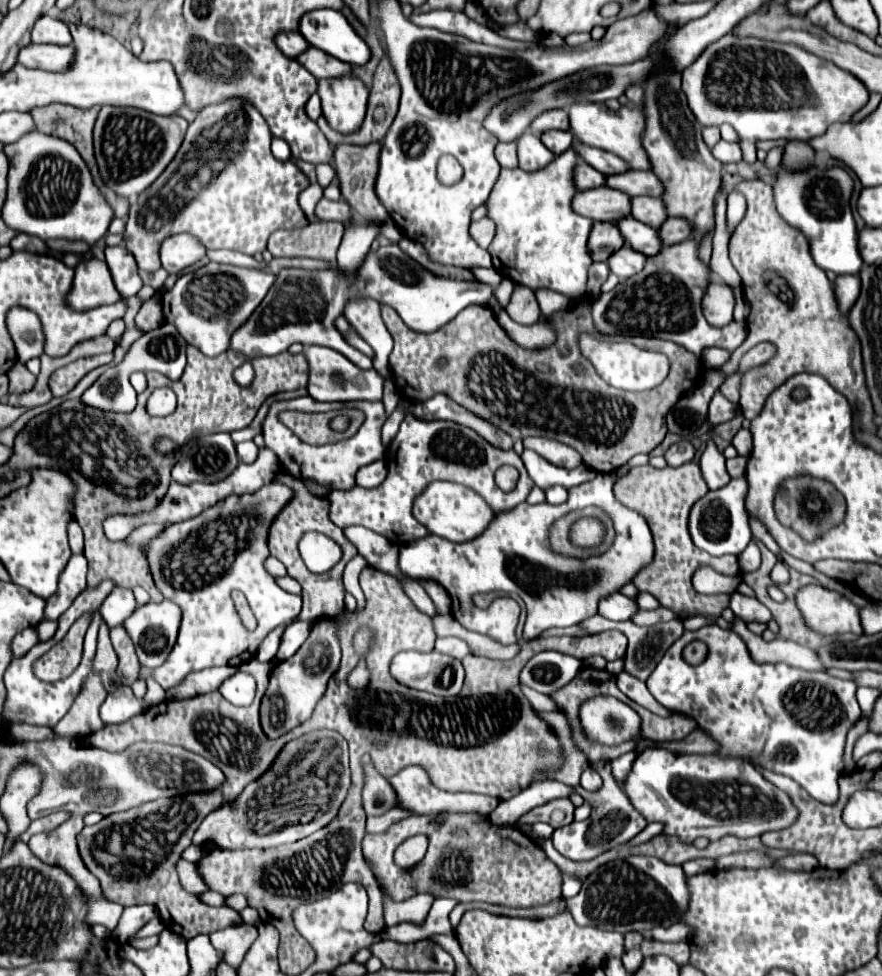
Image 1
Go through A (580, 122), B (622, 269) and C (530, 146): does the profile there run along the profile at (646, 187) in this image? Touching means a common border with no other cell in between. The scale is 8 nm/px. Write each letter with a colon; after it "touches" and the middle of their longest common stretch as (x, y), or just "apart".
A: touches (640, 169)
B: apart
C: apart

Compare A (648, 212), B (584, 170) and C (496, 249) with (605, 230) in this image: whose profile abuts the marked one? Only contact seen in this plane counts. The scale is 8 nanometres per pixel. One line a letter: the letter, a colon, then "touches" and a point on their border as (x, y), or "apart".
A: apart
B: apart
C: touches (586, 243)

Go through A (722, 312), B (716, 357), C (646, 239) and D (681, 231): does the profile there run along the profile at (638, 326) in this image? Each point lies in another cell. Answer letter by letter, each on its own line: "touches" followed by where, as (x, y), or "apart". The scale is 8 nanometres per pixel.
A: touches (704, 315)
B: touches (715, 346)
C: touches (656, 253)
D: touches (676, 242)

